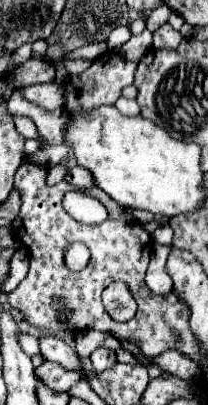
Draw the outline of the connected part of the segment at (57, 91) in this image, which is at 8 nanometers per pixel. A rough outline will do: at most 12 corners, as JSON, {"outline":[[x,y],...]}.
{"outline":[[35,84],[23,98],[45,108],[63,108],[63,84]]}

